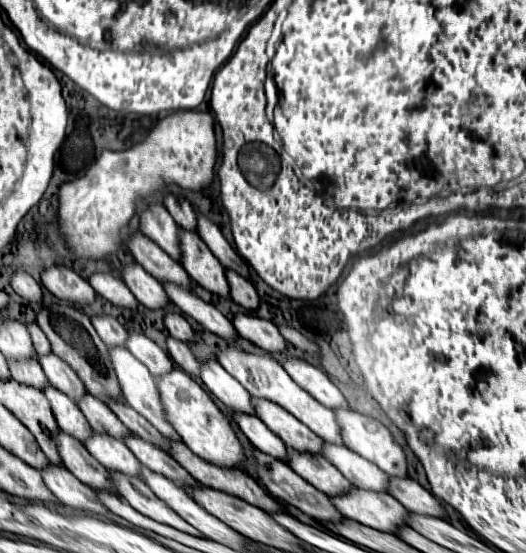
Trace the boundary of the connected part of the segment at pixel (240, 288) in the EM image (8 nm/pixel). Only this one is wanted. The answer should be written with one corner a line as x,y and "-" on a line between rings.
227,271
227,281
231,285
231,299
237,305
241,305
247,311
257,311
259,309
259,295
257,295
253,283
243,279
241,275
235,275
233,271

